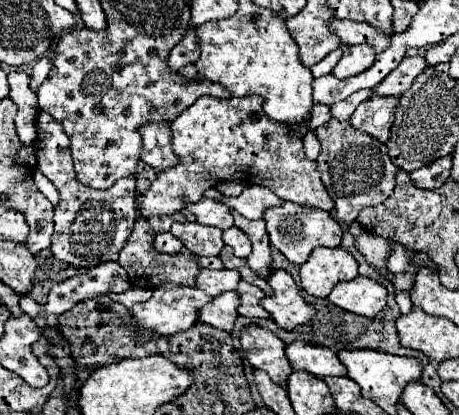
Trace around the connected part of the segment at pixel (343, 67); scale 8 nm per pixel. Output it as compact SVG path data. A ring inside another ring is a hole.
M349 45L343 51L343 57L335 65L331 75L335 75L337 79L347 79L367 71L373 65L373 61L375 61L375 51L369 45Z

